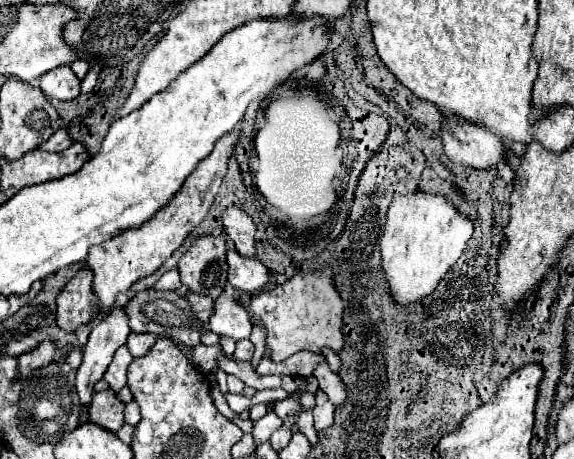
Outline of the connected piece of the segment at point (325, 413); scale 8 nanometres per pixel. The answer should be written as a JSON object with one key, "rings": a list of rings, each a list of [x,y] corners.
{"rings":[[[321,391],[315,393],[315,399],[317,399],[317,405],[315,405],[315,409],[313,409],[313,415],[315,415],[315,429],[321,431],[321,429],[333,425],[335,405],[333,405],[333,403],[325,397],[325,393],[321,393]]]}

